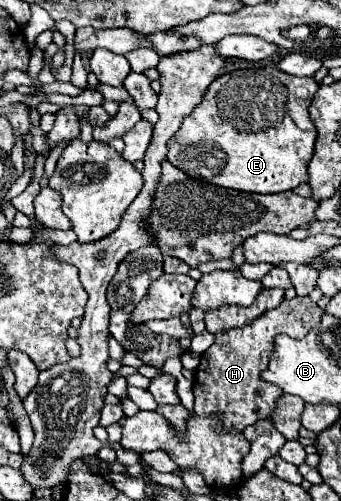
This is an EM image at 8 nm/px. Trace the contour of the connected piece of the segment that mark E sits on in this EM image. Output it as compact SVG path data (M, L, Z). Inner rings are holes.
M258 67L253 69L239 69L239 71L231 71L231 73L225 73L221 77L217 77L203 101L185 117L185 121L181 123L179 131L169 139L167 147L169 147L169 163L173 163L177 169L181 169L183 173L187 173L189 177L193 179L203 179L207 183L213 183L213 185L219 185L219 187L229 187L229 189L237 189L237 191L249 191L249 193L283 193L283 191L291 191L295 189L297 185L309 181L309 173L307 173L307 163L309 159L313 157L313 143L315 143L315 137L317 137L317 131L315 131L315 125L313 121L309 119L309 105L311 105L311 99L315 95L315 89L319 87L319 83L313 79L313 77L293 77L293 75L287 75L287 73L281 73L277 67Z

